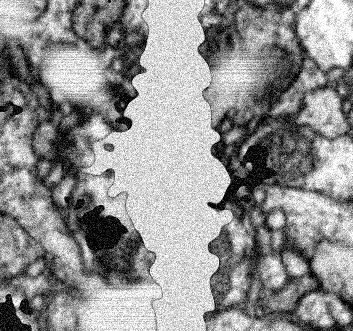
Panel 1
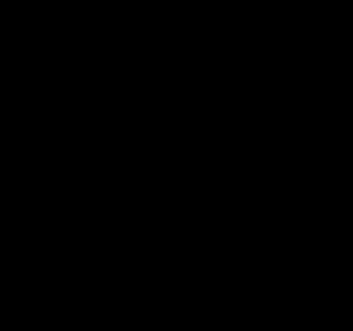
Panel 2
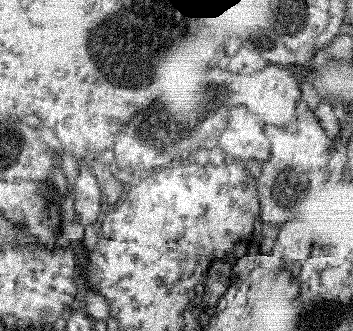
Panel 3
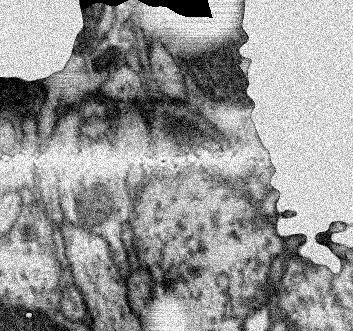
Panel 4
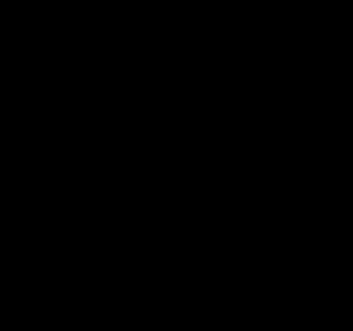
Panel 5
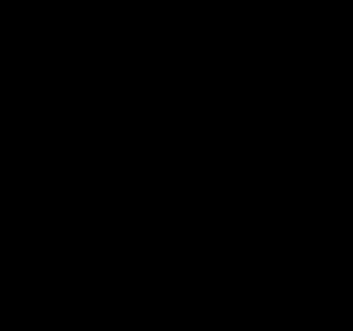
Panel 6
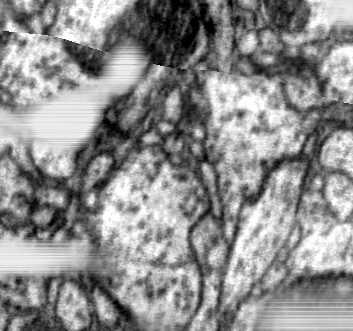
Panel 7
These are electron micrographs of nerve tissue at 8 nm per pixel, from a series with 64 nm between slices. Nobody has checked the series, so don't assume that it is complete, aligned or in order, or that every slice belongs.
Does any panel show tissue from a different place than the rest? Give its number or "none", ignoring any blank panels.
1

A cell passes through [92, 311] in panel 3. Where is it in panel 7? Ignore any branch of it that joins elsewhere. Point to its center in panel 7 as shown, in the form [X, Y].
[107, 312]

